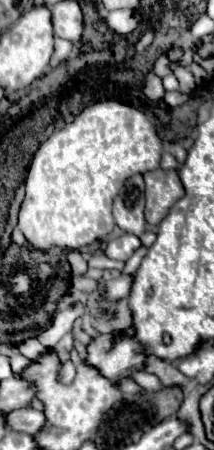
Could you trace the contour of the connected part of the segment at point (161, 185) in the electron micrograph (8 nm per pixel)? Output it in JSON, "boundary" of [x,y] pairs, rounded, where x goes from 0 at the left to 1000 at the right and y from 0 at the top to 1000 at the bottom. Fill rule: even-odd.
{"boundary":[[[710,378],[673,387],[682,400],[682,462],[673,489],[692,502],[738,502],[804,453],[860,436],[860,413],[841,404],[832,378]]]}

